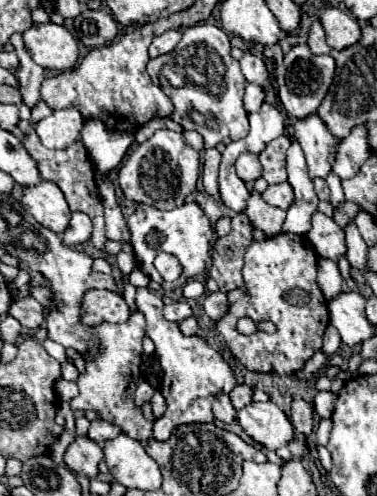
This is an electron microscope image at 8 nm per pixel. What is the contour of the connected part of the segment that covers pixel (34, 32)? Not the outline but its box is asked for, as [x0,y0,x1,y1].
[22,23,78,71]

